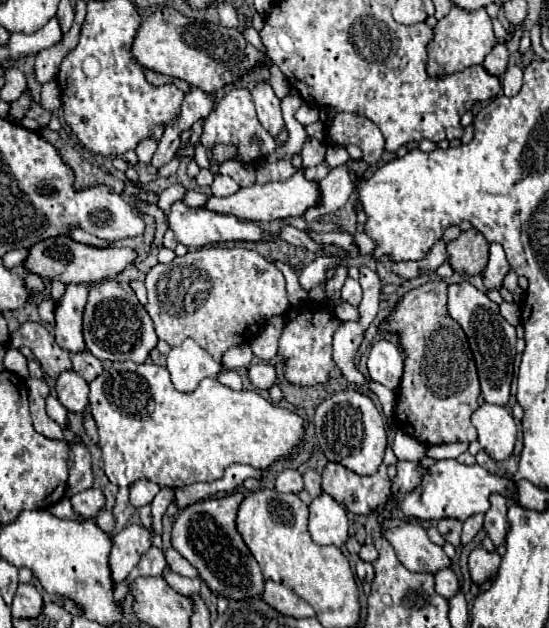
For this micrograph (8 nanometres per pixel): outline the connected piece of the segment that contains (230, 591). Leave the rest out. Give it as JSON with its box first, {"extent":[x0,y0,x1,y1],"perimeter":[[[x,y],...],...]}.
{"extent":[172,492,264,600],"perimeter":[[[232,492],[222,498],[206,498],[186,506],[178,512],[172,528],[172,546],[198,568],[200,578],[210,586],[210,590],[226,596],[230,600],[242,600],[246,596],[258,596],[264,588],[264,578],[258,562],[246,548],[242,536],[236,530],[236,512],[242,502],[242,492]]]}

